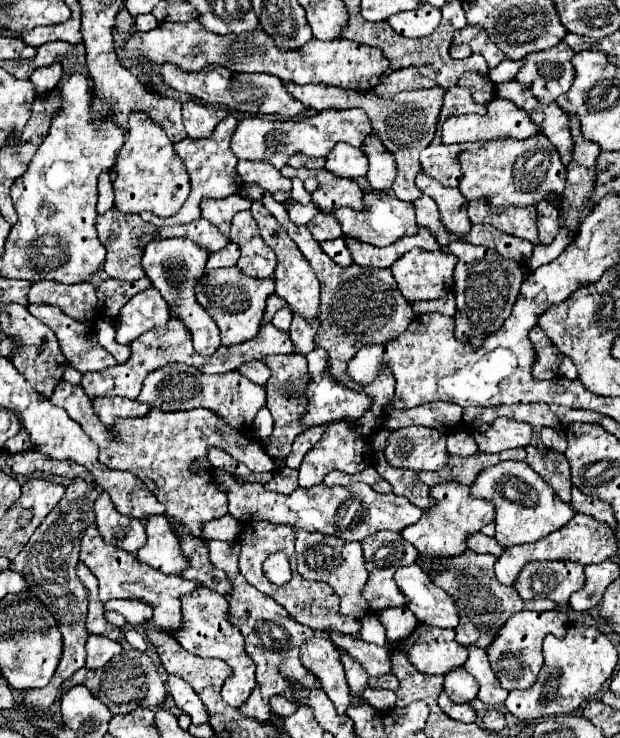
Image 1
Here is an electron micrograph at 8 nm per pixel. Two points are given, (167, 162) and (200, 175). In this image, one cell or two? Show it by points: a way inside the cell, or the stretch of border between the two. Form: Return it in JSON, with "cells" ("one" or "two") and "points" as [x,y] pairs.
{"cells":"two","points":[[179,210],[189,196],[190,177],[187,170],[184,170],[184,163],[180,162],[180,159],[174,152],[174,144]]}

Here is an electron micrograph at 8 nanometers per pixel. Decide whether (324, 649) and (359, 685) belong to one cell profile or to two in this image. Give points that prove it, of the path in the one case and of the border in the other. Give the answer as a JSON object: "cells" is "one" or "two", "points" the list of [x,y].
{"cells":"two","points":[[342,652],[341,661],[343,662],[343,667],[346,671],[347,683],[349,683],[351,693],[356,696],[362,696]]}

